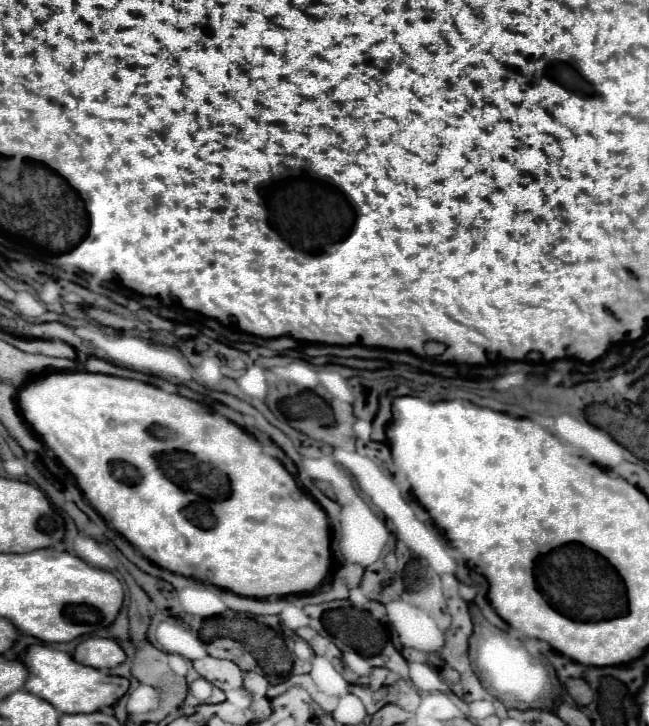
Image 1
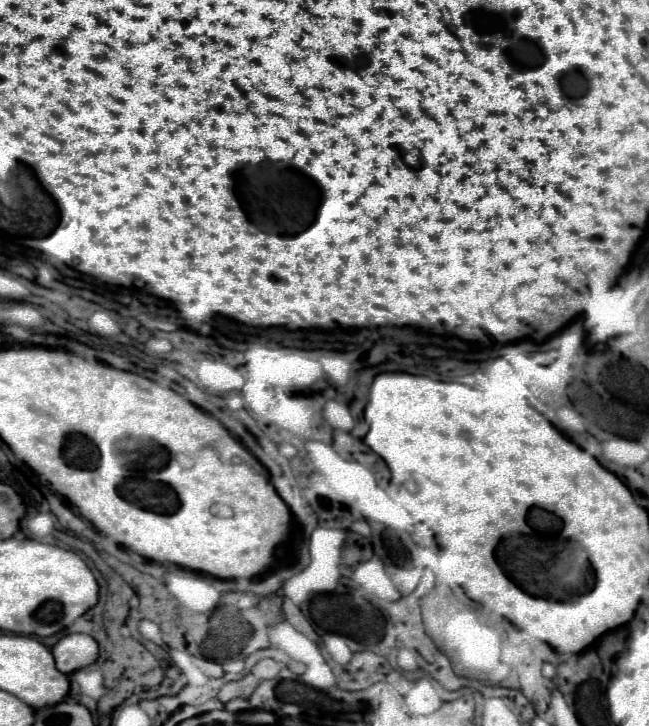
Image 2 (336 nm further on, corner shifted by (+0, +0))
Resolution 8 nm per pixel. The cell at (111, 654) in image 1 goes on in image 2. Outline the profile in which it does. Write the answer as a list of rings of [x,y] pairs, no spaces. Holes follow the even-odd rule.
[[[67,634],[53,646],[57,670],[71,674],[93,664],[99,656],[99,644],[89,634]]]

